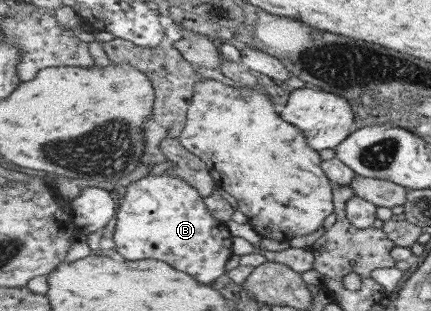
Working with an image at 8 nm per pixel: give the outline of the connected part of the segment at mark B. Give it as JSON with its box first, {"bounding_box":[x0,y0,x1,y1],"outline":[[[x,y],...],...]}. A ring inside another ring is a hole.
{"bounding_box":[115,172,234,284],"outline":[[[173,172],[156,176],[146,175],[131,182],[126,188],[117,212],[118,221],[116,221],[115,230],[117,256],[120,254],[120,258],[128,261],[144,260],[144,258],[161,260],[182,272],[195,276],[201,283],[212,284],[222,274],[227,274],[226,264],[232,258],[234,235],[226,223],[208,210],[203,199],[196,188],[179,176],[175,176]]]}

